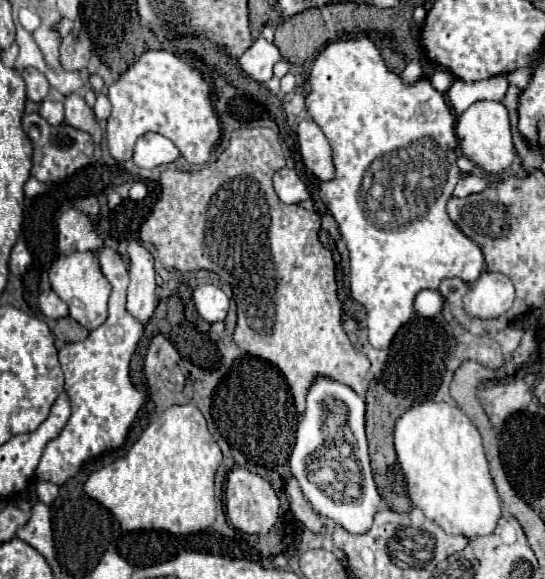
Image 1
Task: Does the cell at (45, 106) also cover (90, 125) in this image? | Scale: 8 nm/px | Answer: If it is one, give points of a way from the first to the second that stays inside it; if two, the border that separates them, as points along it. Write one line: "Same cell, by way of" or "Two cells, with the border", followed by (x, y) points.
Two cells, with the border (62, 98), (65, 111), (63, 124)

